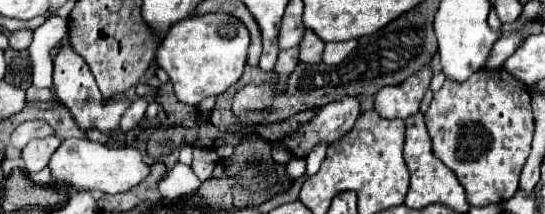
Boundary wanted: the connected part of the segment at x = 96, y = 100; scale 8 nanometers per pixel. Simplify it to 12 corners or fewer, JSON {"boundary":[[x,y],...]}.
{"boundary":[[68,36],[54,58],[54,94],[78,128],[126,144],[128,100],[104,100]]}

